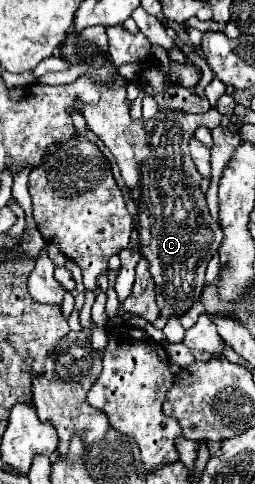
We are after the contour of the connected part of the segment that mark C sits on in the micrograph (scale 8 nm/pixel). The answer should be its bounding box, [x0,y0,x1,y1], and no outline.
[59,26,223,328]

